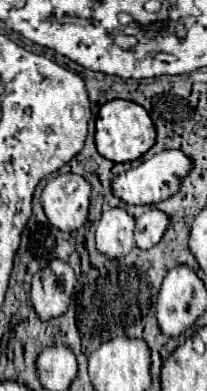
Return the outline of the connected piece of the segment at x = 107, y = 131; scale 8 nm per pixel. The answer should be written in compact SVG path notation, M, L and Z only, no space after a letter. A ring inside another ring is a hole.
M111 100L101 106L97 116L95 146L101 156L111 162L133 162L141 158L155 144L155 126L147 110L129 100Z

